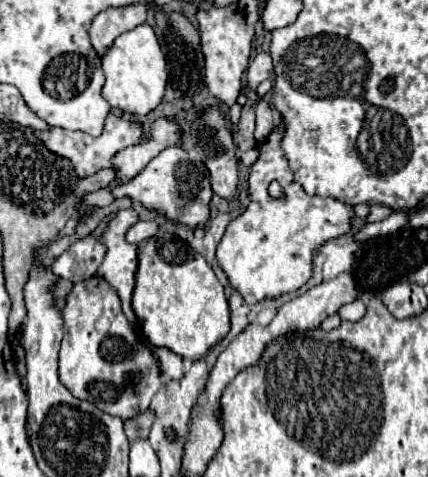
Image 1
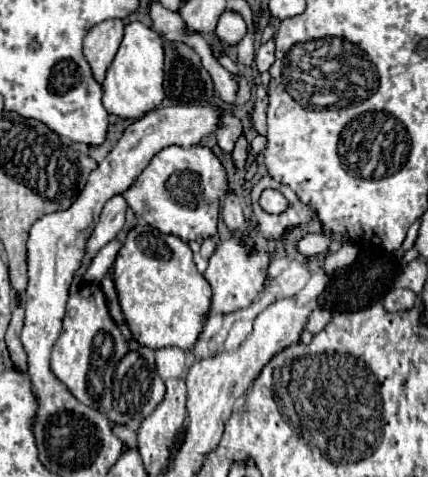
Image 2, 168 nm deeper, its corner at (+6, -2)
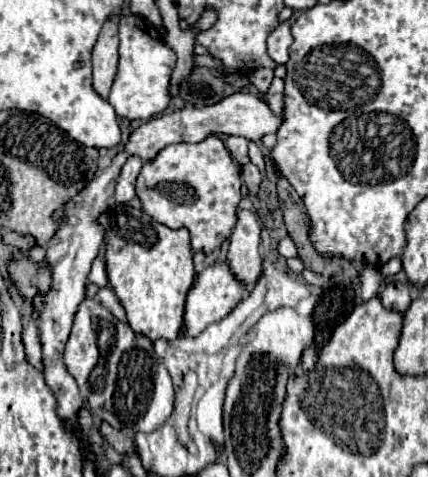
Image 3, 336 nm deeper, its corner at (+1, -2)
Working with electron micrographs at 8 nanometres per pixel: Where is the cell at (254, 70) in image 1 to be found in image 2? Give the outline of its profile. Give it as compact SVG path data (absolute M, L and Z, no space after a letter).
M270 39L270 41L266 41L266 43L262 43L260 45L260 49L256 51L256 69L260 71L260 73L264 73L264 71L268 71L270 67L272 67L272 63L274 63L274 39Z

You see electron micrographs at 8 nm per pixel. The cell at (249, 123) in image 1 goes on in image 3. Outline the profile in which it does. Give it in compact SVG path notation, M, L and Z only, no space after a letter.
M247 163L247 165L243 165L241 173L243 173L243 181L245 181L245 185L249 187L249 191L251 191L253 195L257 195L259 183L261 183L261 173L259 173L259 169L257 169L253 163Z

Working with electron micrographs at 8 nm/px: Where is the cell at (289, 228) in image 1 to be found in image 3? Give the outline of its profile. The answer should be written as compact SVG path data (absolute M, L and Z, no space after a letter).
M219 261L213 263L211 267L203 269L193 285L193 289L187 295L187 303L185 303L185 327L183 327L183 335L187 337L197 337L207 325L227 317L245 297L245 285L235 277L235 273L231 271L227 261Z

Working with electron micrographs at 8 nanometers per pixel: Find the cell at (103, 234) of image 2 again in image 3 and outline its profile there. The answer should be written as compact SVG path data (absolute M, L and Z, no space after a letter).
M131 157L123 169L121 169L121 175L119 175L119 181L117 181L117 187L115 187L115 201L119 205L125 205L129 203L137 193L135 193L135 183L137 183L137 175L141 171L143 163L141 159L135 159Z

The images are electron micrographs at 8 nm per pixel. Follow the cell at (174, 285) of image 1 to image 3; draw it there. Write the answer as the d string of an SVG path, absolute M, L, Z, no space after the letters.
M111 205L99 217L107 231L107 277L115 295L127 311L131 329L157 339L179 339L183 335L183 313L189 289L195 285L193 251L187 229L169 229L131 205Z

